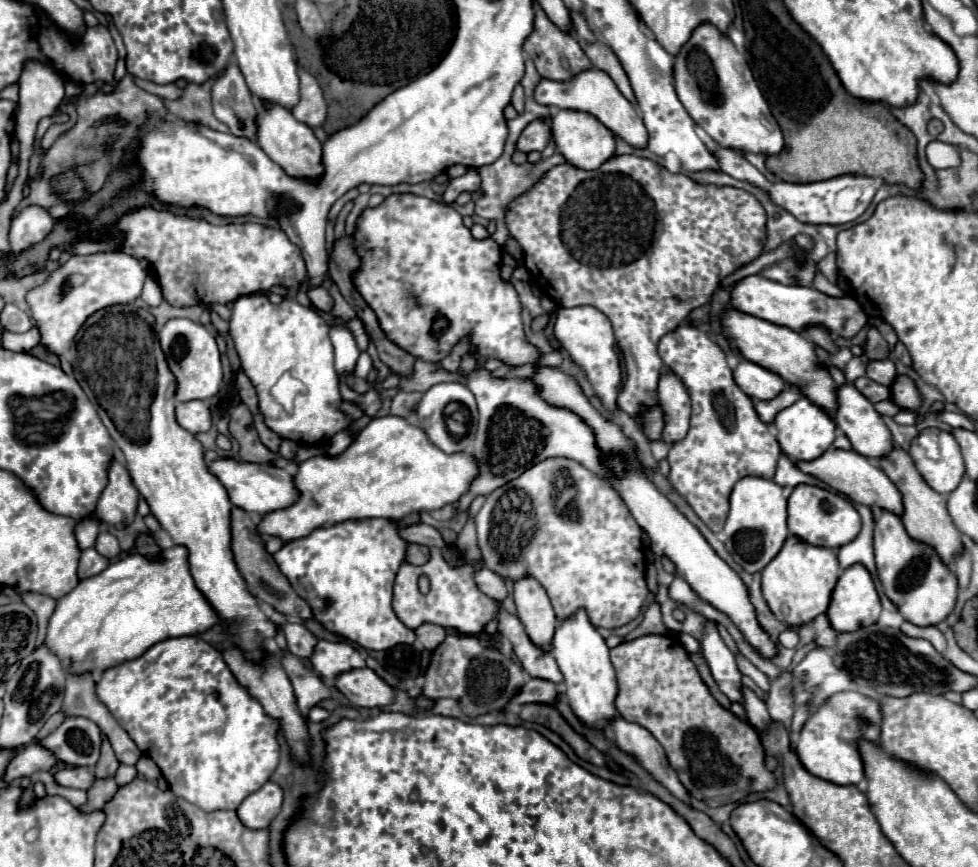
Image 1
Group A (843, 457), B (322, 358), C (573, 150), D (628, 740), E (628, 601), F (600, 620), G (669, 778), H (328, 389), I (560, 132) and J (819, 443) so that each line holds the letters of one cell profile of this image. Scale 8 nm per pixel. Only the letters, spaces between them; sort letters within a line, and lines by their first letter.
A
B H
C I
D G
E F
J

